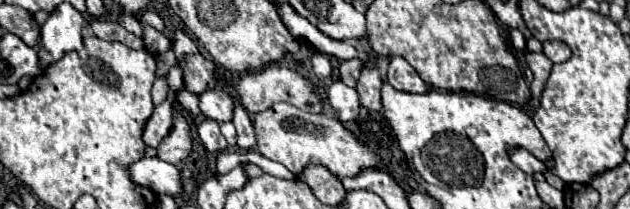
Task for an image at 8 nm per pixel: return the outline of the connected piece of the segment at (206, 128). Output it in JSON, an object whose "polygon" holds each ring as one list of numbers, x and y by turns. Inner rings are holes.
{"polygon":[[204,120,198,126,198,136,200,136,200,140,208,152,224,152,228,146,222,132,220,132,218,122,214,122,214,120]]}

